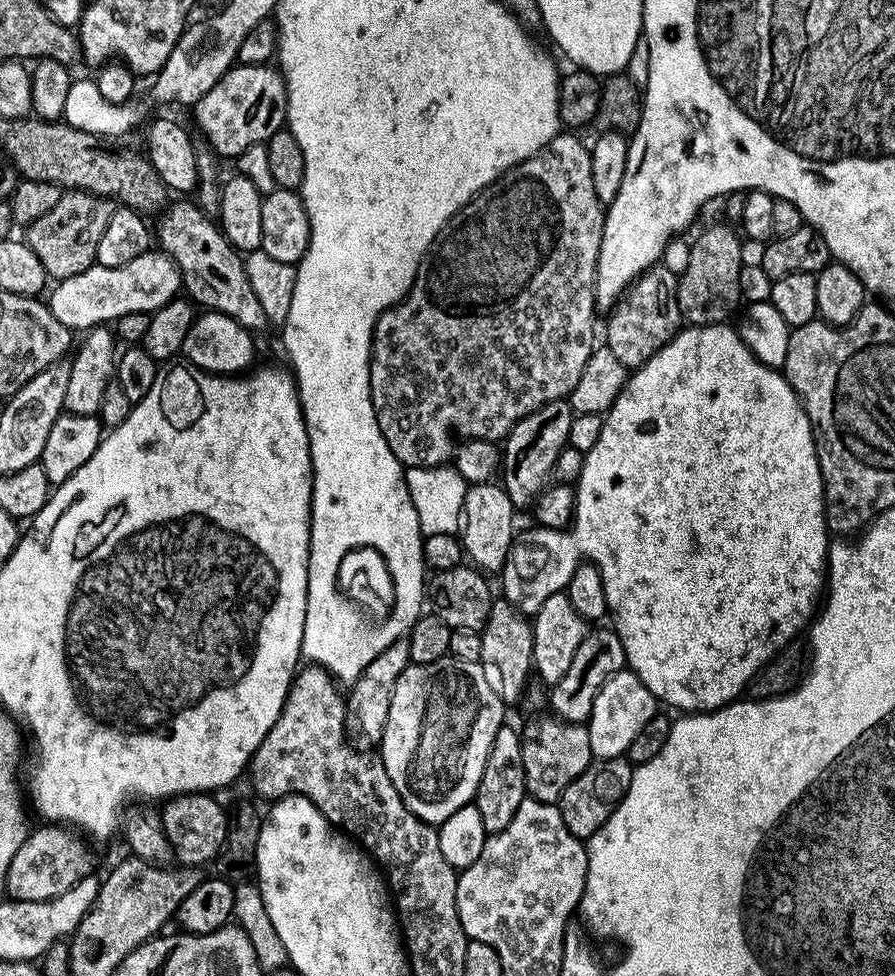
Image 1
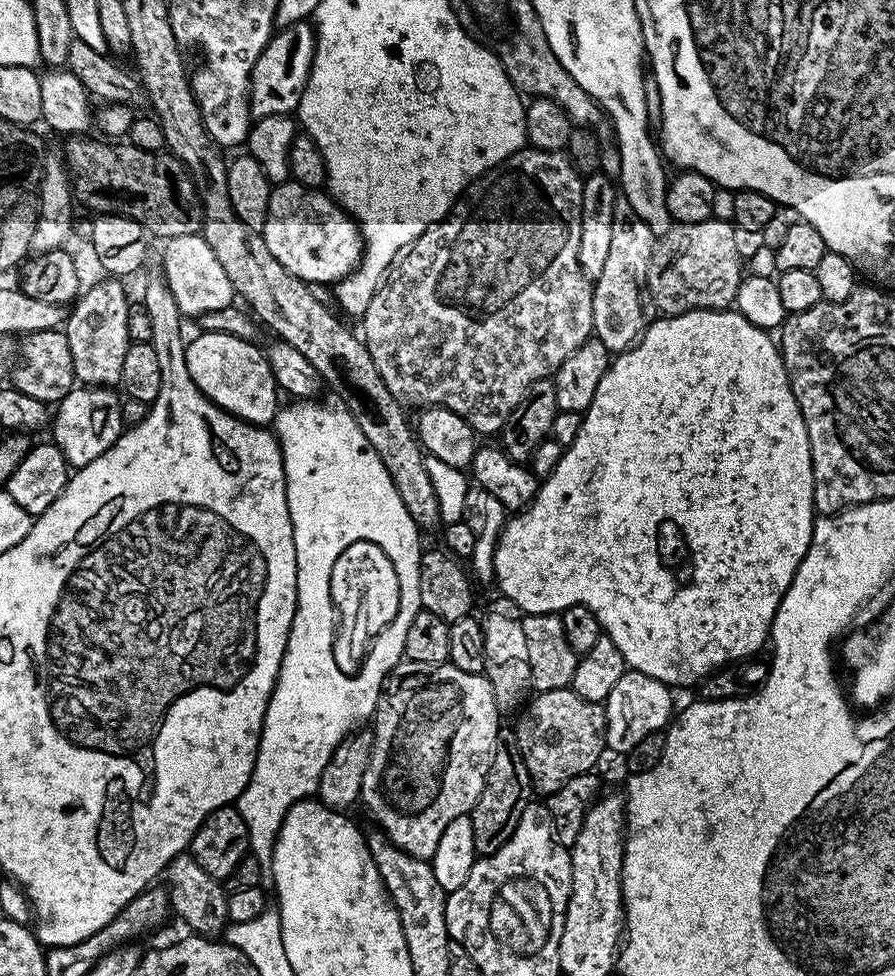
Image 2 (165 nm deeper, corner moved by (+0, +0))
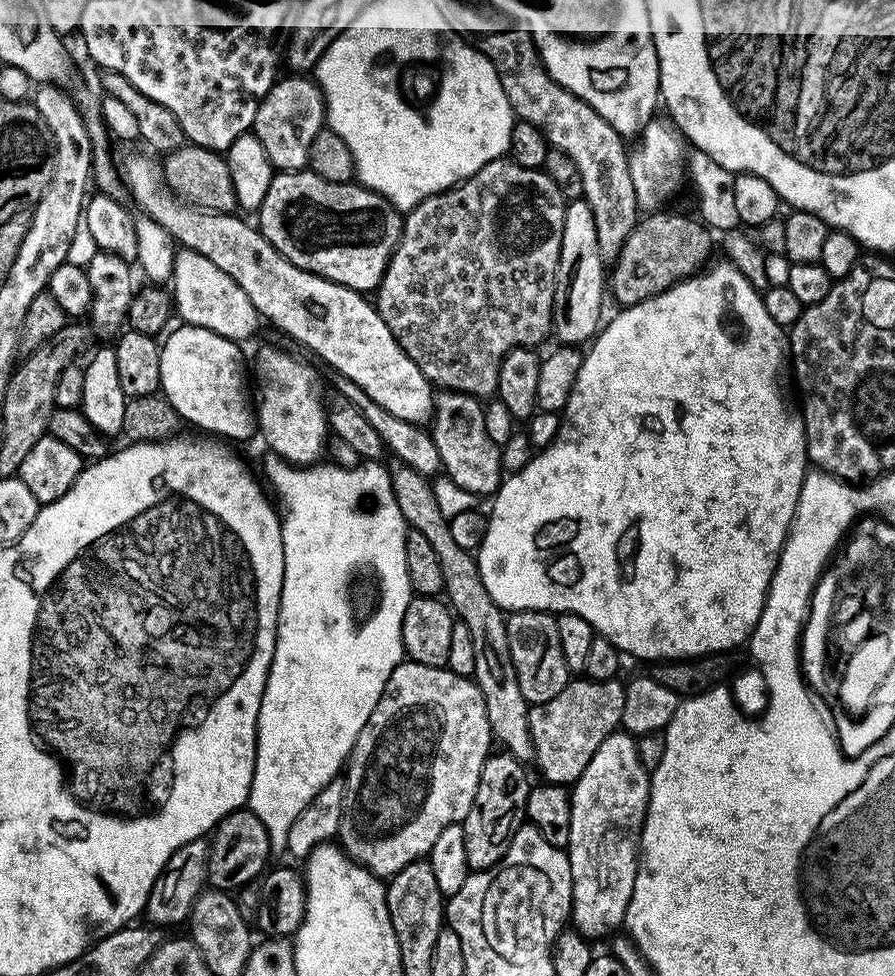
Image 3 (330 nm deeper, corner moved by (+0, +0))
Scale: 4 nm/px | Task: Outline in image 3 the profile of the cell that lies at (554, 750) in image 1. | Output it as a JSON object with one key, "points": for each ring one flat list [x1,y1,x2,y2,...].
{"points":[[569,679,565,686,550,702,531,705,530,738,534,738,534,767,550,784,571,786,590,766,590,758,598,751,598,746,606,742,611,732,621,727,622,710,626,706,625,685,619,679,590,680]]}

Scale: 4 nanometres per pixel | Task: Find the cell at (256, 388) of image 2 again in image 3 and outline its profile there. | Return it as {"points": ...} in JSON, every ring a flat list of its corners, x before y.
{"points":[[181,323,179,327,173,327,160,344,160,392,164,399,170,402,170,406,174,406,185,425,193,424,196,427,193,429,201,433,211,434,228,442,248,440,252,435,255,437,258,432,256,409,254,396,250,391,246,360,244,364,244,356,240,353,241,345,235,340,226,339,222,334,214,334,214,330,185,323]]}

